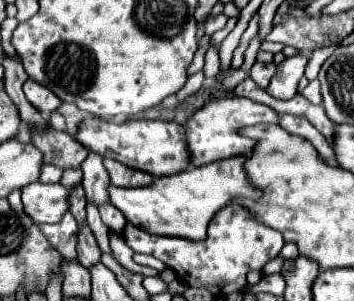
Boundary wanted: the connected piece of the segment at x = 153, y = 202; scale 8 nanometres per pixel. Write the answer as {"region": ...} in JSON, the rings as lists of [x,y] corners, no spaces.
{"region":[[[227,158],[205,164],[201,168],[187,168],[183,172],[155,178],[153,184],[145,188],[117,188],[109,186],[111,204],[123,212],[123,216],[137,228],[143,228],[151,234],[161,236],[179,236],[189,240],[205,240],[207,224],[213,214],[229,204],[237,196],[245,198],[259,198],[261,192],[255,190],[245,176],[243,170],[245,158]]]}

